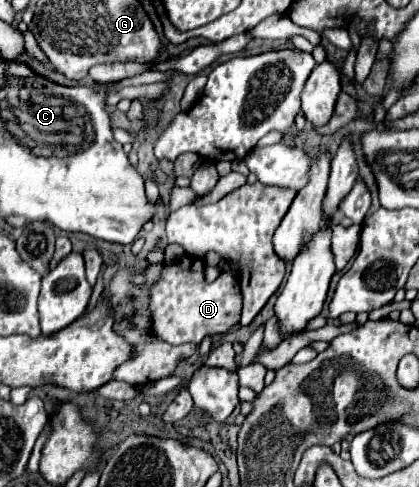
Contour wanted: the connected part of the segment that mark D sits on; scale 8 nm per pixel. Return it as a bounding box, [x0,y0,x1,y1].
[150,254,242,344]

